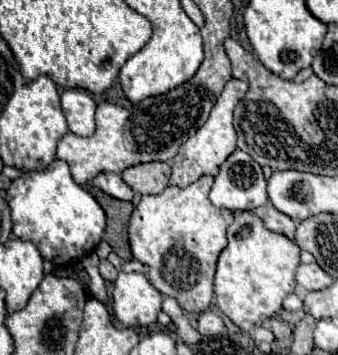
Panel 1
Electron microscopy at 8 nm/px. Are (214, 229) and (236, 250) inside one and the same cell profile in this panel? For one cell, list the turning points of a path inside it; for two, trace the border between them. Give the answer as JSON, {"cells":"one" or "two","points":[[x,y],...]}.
{"cells":"two","points":[[213,306],[217,261],[220,257],[220,252],[227,246],[227,229],[236,214]]}

